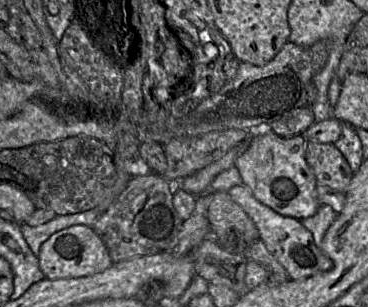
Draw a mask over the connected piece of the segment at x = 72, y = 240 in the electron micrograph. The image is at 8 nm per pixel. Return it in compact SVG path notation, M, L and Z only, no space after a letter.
M74 225L52 234L40 247L39 267L45 279L68 279L92 276L109 268L113 261L92 227Z

